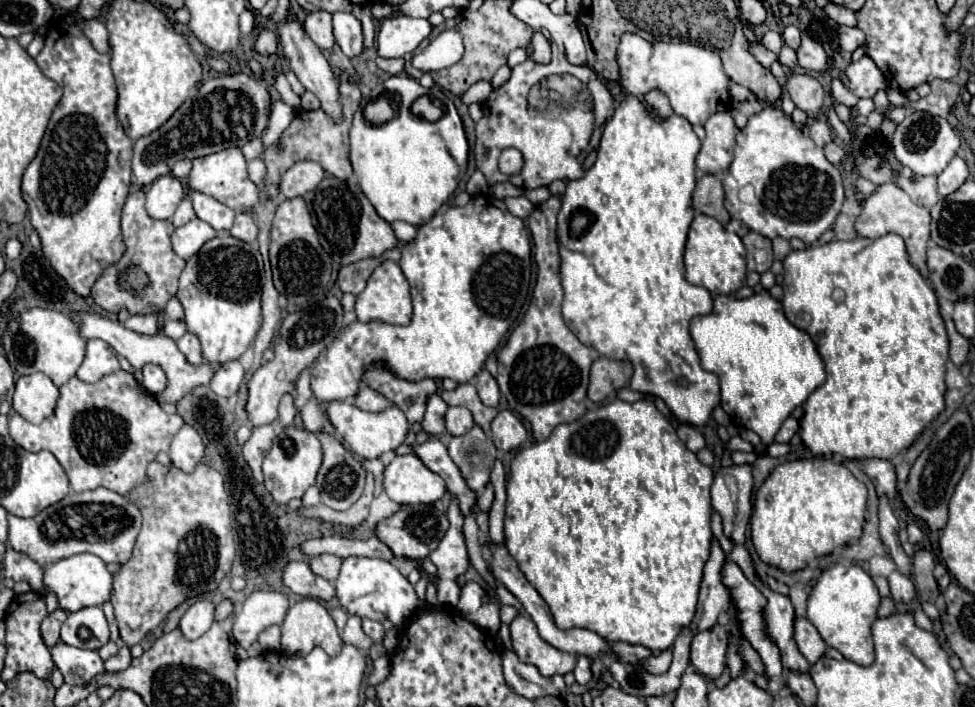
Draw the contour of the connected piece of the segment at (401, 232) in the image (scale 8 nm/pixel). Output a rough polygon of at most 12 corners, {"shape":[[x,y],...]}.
{"shape":[[393,222],[393,230],[401,242],[417,236],[413,224]]}

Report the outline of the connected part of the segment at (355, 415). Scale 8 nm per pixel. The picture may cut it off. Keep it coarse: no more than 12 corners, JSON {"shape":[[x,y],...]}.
{"shape":[[333,400],[327,416],[351,452],[379,458],[409,430],[397,406]]}

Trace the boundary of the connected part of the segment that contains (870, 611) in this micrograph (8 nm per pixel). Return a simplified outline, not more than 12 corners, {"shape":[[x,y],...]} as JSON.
{"shape":[[857,564],[821,572],[807,620],[855,664],[875,660],[879,592]]}

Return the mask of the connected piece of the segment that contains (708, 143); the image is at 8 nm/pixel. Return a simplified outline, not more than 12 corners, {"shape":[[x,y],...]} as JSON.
{"shape":[[729,112],[705,122],[697,168],[719,174],[731,164],[737,126]]}

